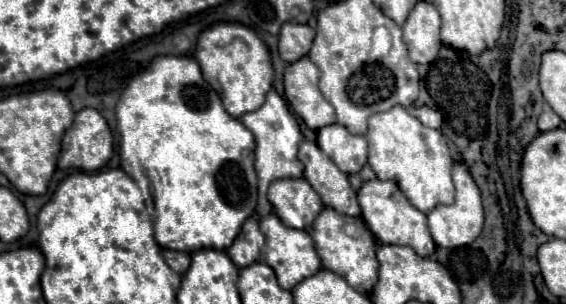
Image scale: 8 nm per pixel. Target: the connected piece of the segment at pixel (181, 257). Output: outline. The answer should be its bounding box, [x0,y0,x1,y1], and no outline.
[163,250,191,274]

